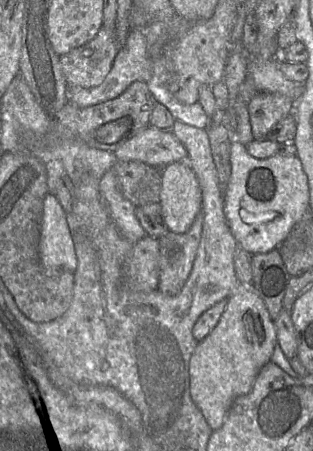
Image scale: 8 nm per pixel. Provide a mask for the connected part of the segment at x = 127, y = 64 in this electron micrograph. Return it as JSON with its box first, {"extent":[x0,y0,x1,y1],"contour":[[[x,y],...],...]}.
{"extent":[68,28,152,107],"contour":[[[133,28],[128,35],[126,43],[116,55],[112,68],[103,82],[92,88],[68,86],[68,101],[77,107],[88,107],[117,98],[135,81],[147,83],[152,77],[147,47],[147,36],[144,28]]]}

